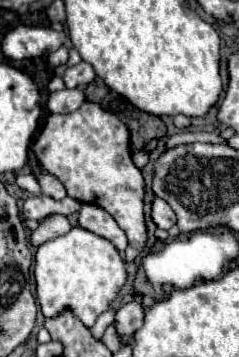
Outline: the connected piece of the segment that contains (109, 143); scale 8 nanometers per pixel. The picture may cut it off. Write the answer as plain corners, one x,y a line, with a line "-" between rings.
84,101
82,109
68,115
50,115
38,139
30,147
36,165
56,175
68,195
80,203
106,209
128,235
126,261
134,261
146,247
148,227
144,221
144,177
132,161
130,133
118,117
100,105

